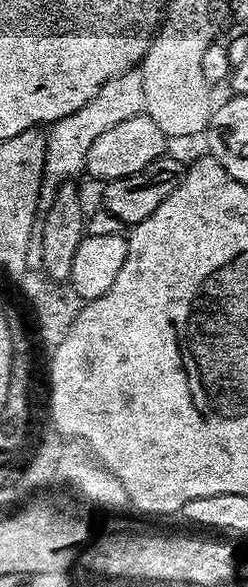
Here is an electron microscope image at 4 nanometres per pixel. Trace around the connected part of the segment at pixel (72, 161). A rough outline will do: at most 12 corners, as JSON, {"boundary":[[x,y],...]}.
{"boundary":[[139,69],[106,84],[51,123],[41,191],[83,167],[90,144],[143,113]]}

